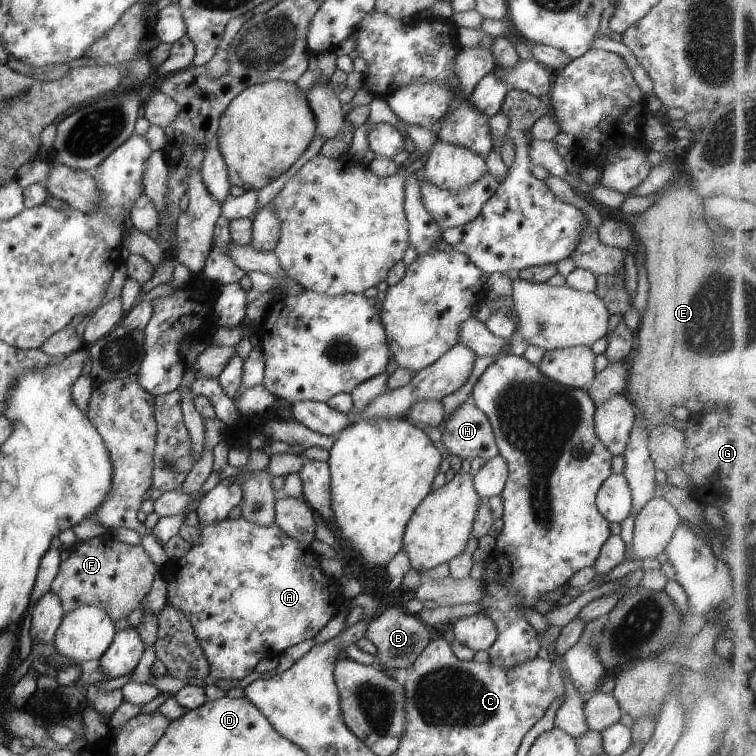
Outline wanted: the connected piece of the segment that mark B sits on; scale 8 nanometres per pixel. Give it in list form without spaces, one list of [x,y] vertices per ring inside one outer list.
[[[402,607],[387,608],[373,617],[367,624],[363,636],[375,646],[375,663],[384,671],[407,668],[430,641],[428,626],[417,615],[407,613]]]

